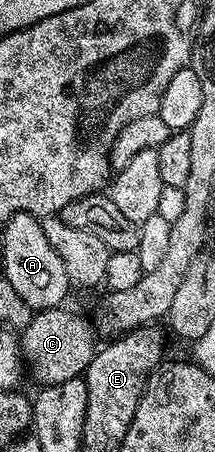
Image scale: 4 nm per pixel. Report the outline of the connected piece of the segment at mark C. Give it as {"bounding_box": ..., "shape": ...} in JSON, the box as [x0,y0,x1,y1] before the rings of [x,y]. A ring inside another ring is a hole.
{"bounding_box":[18,308,97,386],"shape":[[[67,308],[32,312],[29,327],[25,327],[18,334],[26,368],[30,376],[32,373],[39,380],[40,386],[65,383],[65,379],[83,377],[97,352],[94,327],[81,314]]]}

